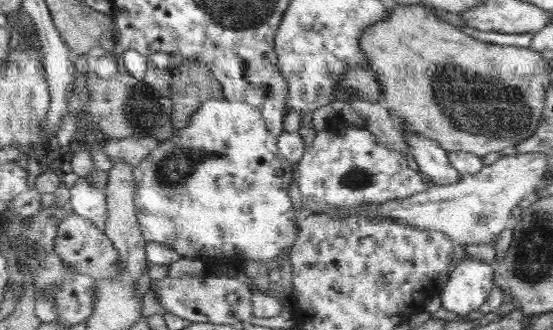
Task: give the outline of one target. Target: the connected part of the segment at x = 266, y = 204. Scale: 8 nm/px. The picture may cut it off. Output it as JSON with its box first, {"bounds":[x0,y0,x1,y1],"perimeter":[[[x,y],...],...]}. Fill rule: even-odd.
{"bounds":[133,97,299,263],"perimeter":[[[224,97],[204,100],[186,128],[176,129],[168,141],[160,143],[133,170],[139,229],[147,243],[167,244],[181,257],[229,257],[231,263],[274,260],[292,248],[299,231],[297,210],[288,195],[296,166],[280,154],[277,136],[268,130],[262,113],[255,106]],[[277,172],[285,175],[276,177]]]}

